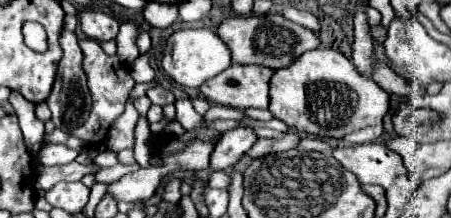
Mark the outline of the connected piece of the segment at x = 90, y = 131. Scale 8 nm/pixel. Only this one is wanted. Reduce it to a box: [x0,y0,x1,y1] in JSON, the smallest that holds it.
[71,39,135,143]

